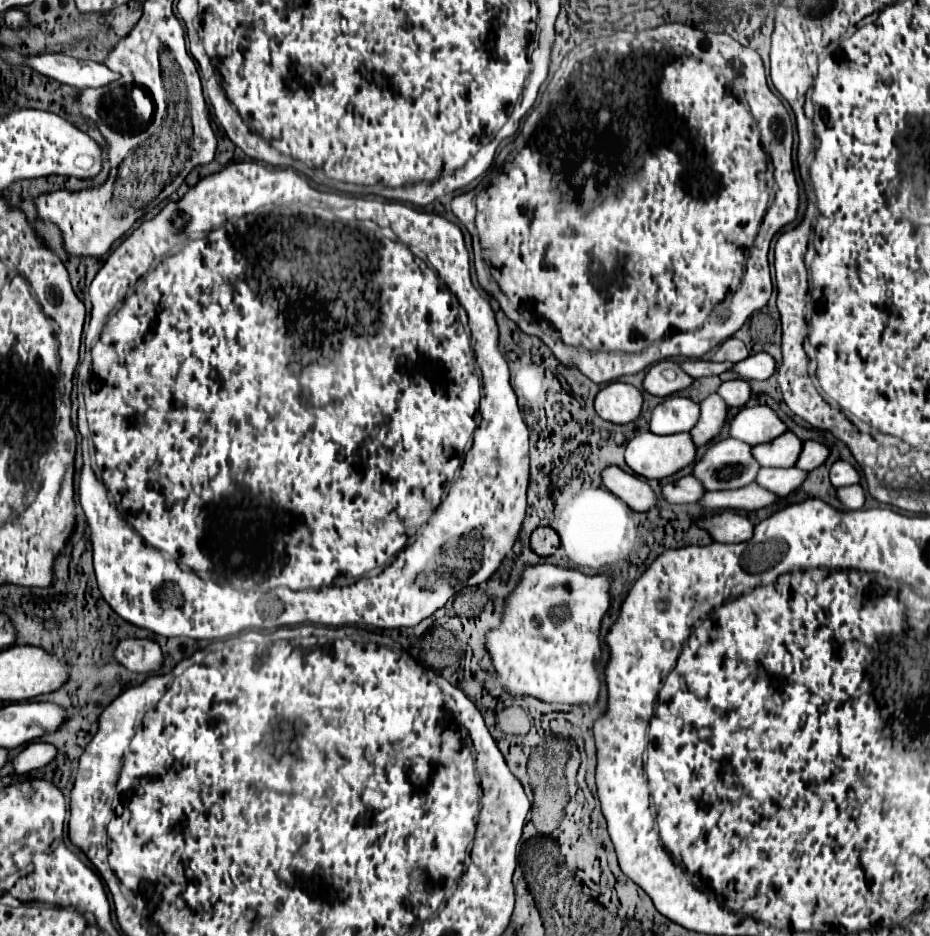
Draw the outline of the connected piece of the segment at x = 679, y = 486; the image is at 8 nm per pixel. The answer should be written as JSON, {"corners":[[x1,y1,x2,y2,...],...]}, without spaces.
{"corners":[[684,476,676,482,662,486,662,498,668,504,692,504,704,494,702,484,694,476]]}

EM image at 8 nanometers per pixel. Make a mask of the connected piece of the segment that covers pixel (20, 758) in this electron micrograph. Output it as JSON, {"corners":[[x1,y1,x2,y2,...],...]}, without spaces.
{"corners":[[30,742,18,756,12,758,12,766,16,774,26,774,30,770,46,766,50,760,54,760,56,748,46,742]]}

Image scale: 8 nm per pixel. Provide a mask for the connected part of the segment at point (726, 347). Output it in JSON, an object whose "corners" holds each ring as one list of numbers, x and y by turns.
{"corners":[[728,338,728,340,724,340,718,346,718,350,714,352,712,360,714,362,724,362,724,360,728,360,728,362,740,362,746,356,748,356,748,350,746,350,744,342,738,340,738,338]]}

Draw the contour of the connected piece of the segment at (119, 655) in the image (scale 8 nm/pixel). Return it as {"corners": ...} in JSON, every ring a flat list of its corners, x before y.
{"corners":[[124,638,118,642,114,658,130,672,154,672,162,666,160,646,152,640]]}

